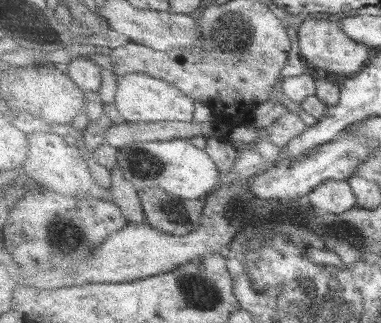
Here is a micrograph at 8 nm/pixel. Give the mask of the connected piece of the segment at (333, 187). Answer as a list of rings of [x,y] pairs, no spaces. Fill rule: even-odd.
[[[329,180],[310,193],[309,198],[312,206],[323,213],[342,214],[359,207],[354,187],[347,180]]]

